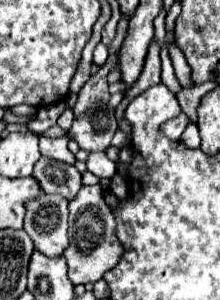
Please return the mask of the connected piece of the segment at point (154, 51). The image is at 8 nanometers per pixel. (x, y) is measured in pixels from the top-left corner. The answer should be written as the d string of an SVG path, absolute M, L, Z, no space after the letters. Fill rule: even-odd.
M153 39L153 43L149 45L149 53L147 53L147 61L145 61L145 69L143 69L141 77L127 91L127 95L125 95L124 99L115 109L117 121L120 121L124 117L125 109L137 95L159 83L161 83L160 47L157 45L157 39Z

